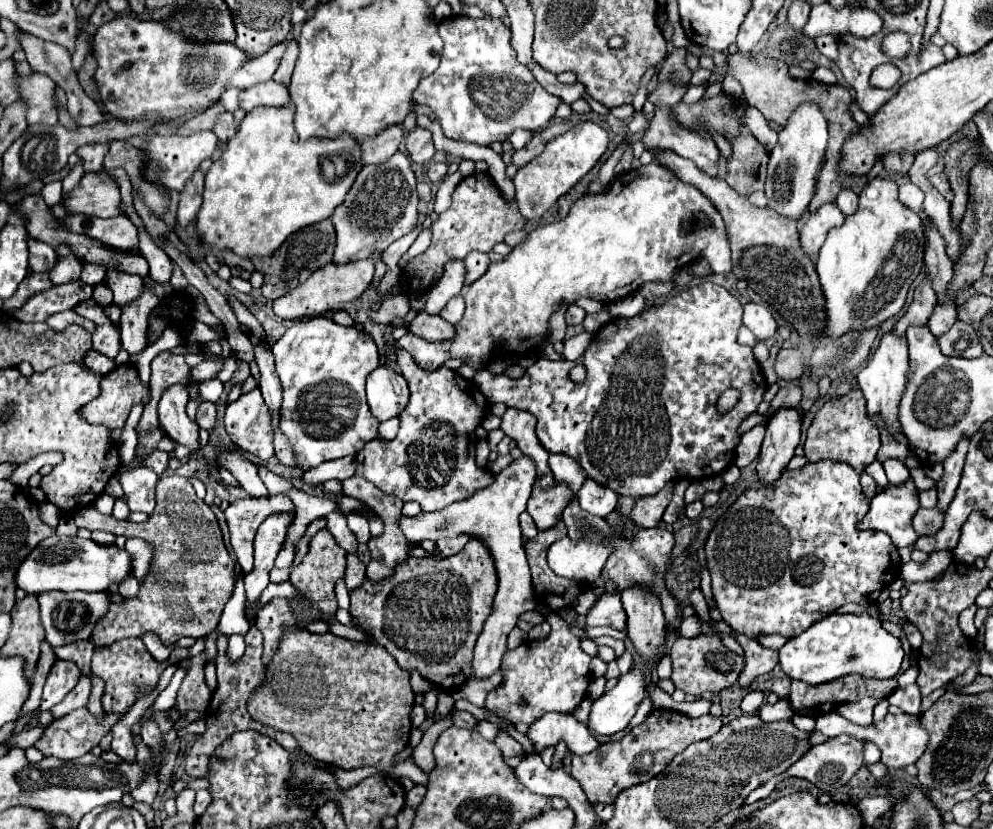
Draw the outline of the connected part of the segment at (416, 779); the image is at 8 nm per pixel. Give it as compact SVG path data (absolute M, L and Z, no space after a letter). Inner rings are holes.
M412 756L408 757L403 763L399 763L393 770L393 775L398 778L408 777L415 784L423 786L428 783L428 775L414 763Z

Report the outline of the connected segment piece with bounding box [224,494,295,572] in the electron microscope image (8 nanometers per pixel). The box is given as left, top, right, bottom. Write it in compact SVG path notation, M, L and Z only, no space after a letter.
M285 494L243 498L229 504L224 515L231 532L231 546L243 572L253 570L253 538L257 534L259 524L273 512L293 512L293 510L295 506Z

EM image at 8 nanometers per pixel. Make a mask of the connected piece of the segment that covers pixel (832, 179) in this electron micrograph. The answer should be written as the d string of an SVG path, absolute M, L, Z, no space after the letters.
M729 54L727 56L729 60L729 74L733 74L743 90L745 90L745 100L755 106L757 110L763 112L763 116L767 120L773 120L777 122L781 128L787 124L789 116L795 112L795 108L803 102L811 102L811 104L817 104L823 112L823 116L827 118L829 122L829 150L827 150L827 160L825 160L825 166L823 166L823 172L821 172L821 182L817 184L817 192L811 200L811 206L809 210L817 210L817 206L825 204L825 202L831 202L835 200L837 192L841 188L851 188L853 192L861 192L867 184L867 176L855 176L855 174L841 174L839 172L839 162L841 162L841 148L843 144L861 130L861 126L853 120L853 114L849 112L849 106L853 102L849 90L841 84L823 84L823 82L817 82L813 78L807 78L807 80L795 80L789 76L789 66L783 62L783 60L775 60L775 58L761 58L761 60L755 60L755 58L745 58L745 56L739 56L737 54Z

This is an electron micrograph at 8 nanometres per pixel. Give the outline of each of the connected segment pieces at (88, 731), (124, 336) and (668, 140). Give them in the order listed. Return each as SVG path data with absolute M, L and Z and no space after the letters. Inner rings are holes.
M87 708L73 710L73 714L53 720L45 728L43 738L35 744L35 748L43 752L43 756L55 756L61 760L79 758L99 744L99 740L111 730L117 718L119 714L107 714L105 722L99 724L95 716L87 712Z
M143 286L143 294L133 306L125 306L119 328L121 328L121 344L131 356L143 352L147 348L147 316L159 304L155 294L151 294Z
M655 106L655 116L649 122L649 128L641 136L641 142L647 150L651 148L665 148L675 150L679 156L685 156L693 160L699 170L709 174L711 178L719 176L719 160L721 152L717 150L713 140L705 140L699 134L693 134L685 128L681 128L671 114L671 108Z

